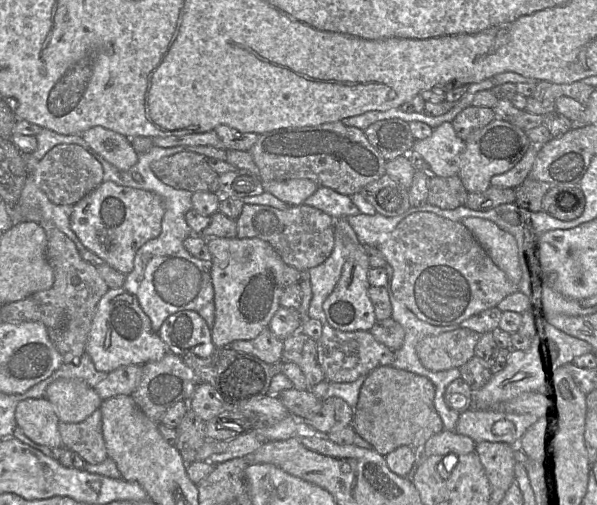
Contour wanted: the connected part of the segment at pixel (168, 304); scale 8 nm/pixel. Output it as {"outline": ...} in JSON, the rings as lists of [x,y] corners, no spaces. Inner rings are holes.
{"outline":[[[42,129],[36,135],[38,141],[37,149],[32,153],[37,160],[42,159],[52,148],[60,144],[77,144],[86,149],[103,167],[103,181],[112,181],[121,186],[143,189],[159,195],[165,205],[165,214],[162,220],[162,231],[160,235],[149,240],[142,245],[136,253],[134,260],[134,269],[126,275],[123,288],[133,294],[144,311],[149,317],[154,332],[158,333],[163,322],[170,315],[182,310],[194,310],[198,312],[207,303],[214,299],[214,287],[211,278],[211,262],[206,262],[192,256],[184,247],[184,240],[193,234],[192,229],[186,221],[186,213],[193,209],[193,193],[186,190],[174,189],[161,182],[151,170],[151,164],[163,157],[171,156],[186,151],[187,145],[177,146],[177,149],[171,147],[162,147],[166,150],[156,150],[151,154],[144,156],[140,164],[134,165],[129,171],[121,171],[102,156],[94,155],[91,152],[87,142],[80,135],[62,135],[49,129]],[[138,169],[148,170],[147,181],[142,181]]]}

